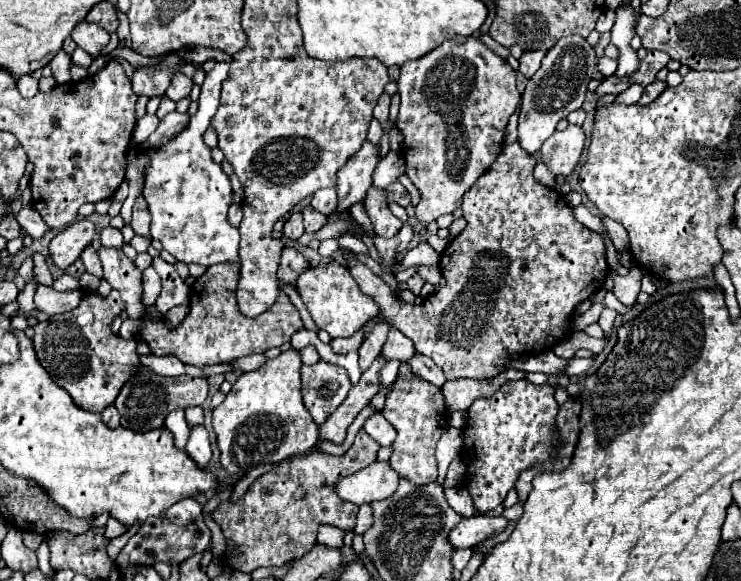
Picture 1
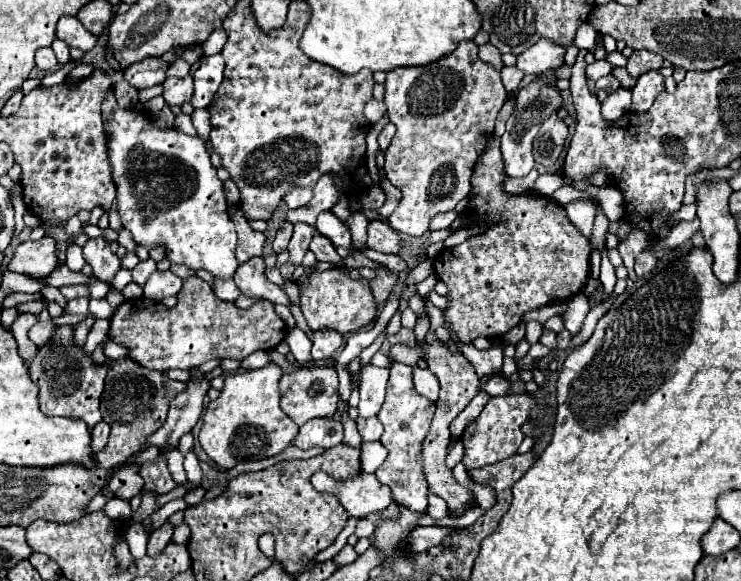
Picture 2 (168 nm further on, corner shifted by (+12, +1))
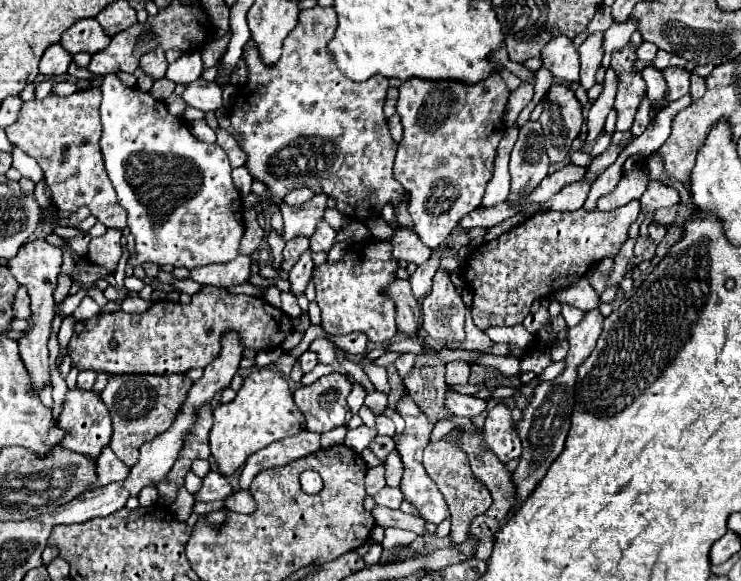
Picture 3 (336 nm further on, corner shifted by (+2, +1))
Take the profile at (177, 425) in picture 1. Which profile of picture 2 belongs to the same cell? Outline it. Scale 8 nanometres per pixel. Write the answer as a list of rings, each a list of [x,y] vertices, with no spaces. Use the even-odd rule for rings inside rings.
[[[174,448],[172,452],[168,452],[168,468],[170,468],[172,478],[174,478],[178,484],[186,482],[186,472],[184,472],[182,460],[184,460],[184,456],[178,452],[178,448]]]

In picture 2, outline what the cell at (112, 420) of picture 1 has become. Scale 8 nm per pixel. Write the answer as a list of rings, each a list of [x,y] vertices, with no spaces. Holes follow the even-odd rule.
[[[100,422],[100,424],[92,430],[92,442],[90,442],[92,452],[100,452],[100,450],[106,446],[108,434],[110,434],[110,426],[108,426],[106,422]]]

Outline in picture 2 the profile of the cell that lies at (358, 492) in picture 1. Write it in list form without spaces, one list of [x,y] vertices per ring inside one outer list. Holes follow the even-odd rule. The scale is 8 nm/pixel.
[[[316,472],[312,476],[312,484],[320,492],[332,492],[340,496],[340,502],[350,512],[350,516],[366,516],[370,512],[384,510],[392,504],[392,496],[388,492],[388,486],[380,484],[374,474],[360,472],[352,480],[336,482],[324,472]]]

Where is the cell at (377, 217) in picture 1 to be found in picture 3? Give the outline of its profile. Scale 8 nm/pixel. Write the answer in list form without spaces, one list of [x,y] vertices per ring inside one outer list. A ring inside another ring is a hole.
[[[396,228],[394,236],[388,240],[392,244],[392,256],[396,260],[424,264],[430,258],[430,248],[426,248],[414,232],[408,228]]]

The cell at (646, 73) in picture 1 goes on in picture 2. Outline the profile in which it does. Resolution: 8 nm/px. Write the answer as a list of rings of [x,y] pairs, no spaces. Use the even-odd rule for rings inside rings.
[[[636,50],[630,58],[628,58],[628,72],[639,78],[640,75],[655,69],[660,69],[663,66],[663,58],[658,54],[646,52],[646,50]],[[654,64],[654,66],[652,66]]]

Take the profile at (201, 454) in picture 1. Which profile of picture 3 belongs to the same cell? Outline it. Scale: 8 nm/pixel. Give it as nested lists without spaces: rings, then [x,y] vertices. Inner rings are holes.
[[[210,470],[204,478],[202,478],[202,488],[198,492],[194,492],[194,500],[196,502],[208,502],[208,500],[224,500],[226,496],[232,494],[230,484],[226,484],[226,478],[220,472]]]

